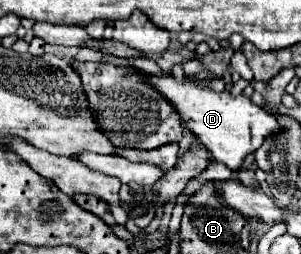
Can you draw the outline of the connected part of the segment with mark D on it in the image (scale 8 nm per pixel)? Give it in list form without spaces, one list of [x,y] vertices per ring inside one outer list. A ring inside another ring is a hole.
[[[142,70],[138,72],[154,90],[162,94],[162,98],[166,98],[174,106],[180,120],[188,126],[188,130],[196,138],[200,138],[200,142],[210,150],[212,158],[218,162],[224,162],[230,170],[238,170],[248,154],[256,152],[268,136],[276,134],[276,130],[282,130],[280,122],[274,116],[270,116],[270,112],[266,112],[264,108],[252,104],[250,96],[246,94],[232,96],[228,90],[216,92],[212,88],[198,86],[196,80],[178,82],[174,80],[172,70],[168,72],[162,70],[160,76],[148,74]]]

